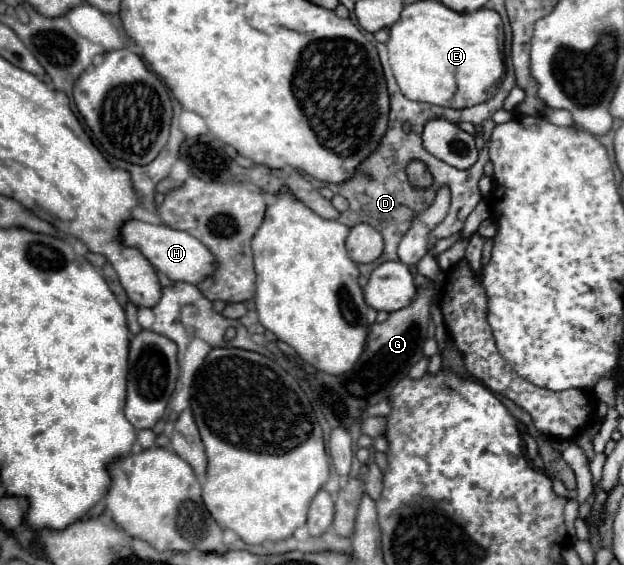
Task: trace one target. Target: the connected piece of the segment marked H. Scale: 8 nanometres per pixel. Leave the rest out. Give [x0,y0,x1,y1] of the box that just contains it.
[122,220,216,284]

